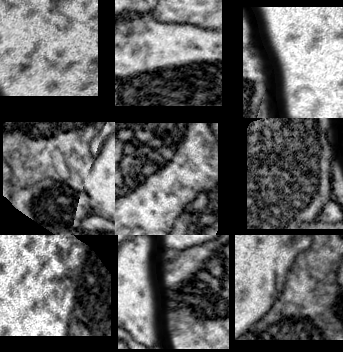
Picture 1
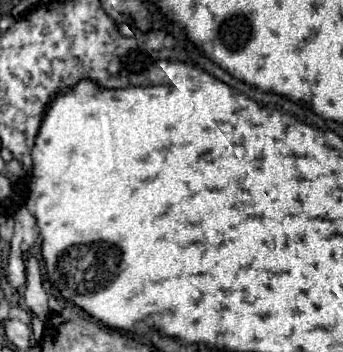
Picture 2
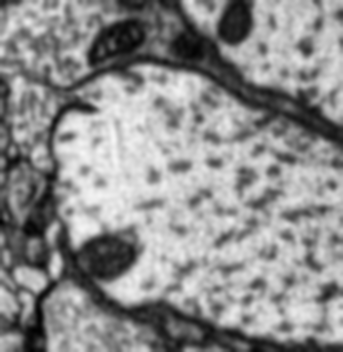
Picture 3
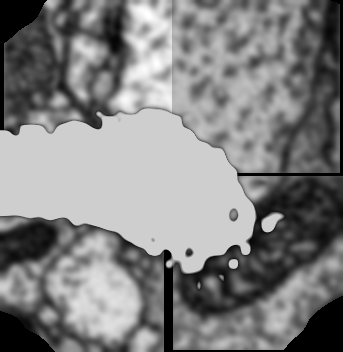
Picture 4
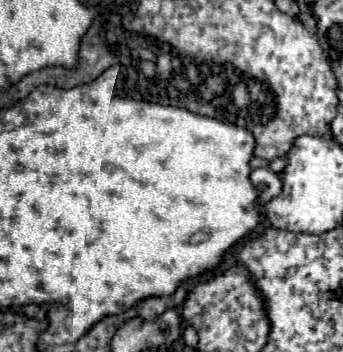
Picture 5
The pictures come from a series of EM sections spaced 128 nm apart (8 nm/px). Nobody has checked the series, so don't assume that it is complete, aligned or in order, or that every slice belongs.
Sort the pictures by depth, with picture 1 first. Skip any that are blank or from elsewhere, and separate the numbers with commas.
1, 4, 5, 3, 2

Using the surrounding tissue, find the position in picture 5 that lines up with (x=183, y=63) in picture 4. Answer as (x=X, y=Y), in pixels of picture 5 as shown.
(x=74, y=209)

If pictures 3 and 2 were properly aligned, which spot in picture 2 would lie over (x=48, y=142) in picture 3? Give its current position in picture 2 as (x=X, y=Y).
(x=44, y=146)

